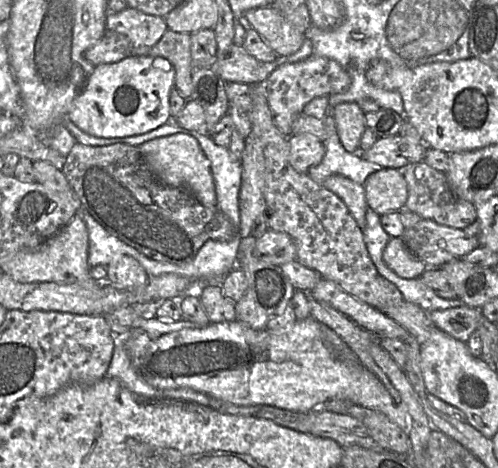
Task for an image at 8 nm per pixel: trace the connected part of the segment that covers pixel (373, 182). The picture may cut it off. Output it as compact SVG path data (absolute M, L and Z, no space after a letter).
M382 168L370 174L363 186L368 207L378 215L382 216L405 208L408 189L400 170Z

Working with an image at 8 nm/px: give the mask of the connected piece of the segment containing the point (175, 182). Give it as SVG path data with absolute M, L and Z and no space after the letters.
M184 133L173 134L147 141L138 149L151 172L160 182L169 187L189 190L206 207L217 206L211 164L194 137Z

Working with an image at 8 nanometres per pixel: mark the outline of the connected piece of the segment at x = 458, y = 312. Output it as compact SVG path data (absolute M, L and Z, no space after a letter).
M466 305L447 310L434 310L428 313L433 325L453 338L466 343L477 330L482 319L482 308Z

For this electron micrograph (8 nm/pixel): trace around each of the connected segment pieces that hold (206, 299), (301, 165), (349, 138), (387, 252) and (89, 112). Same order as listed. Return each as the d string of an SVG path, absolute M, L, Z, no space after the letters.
M205 284L198 294L210 323L236 319L234 303L224 296L220 284Z
M296 134L288 137L289 161L298 173L307 174L323 159L323 142L311 134Z
M342 102L332 108L336 131L342 146L350 153L360 153L360 139L367 128L365 113L357 103Z
M391 237L383 250L382 259L388 268L405 279L418 278L428 269L407 249L400 237Z
M151 55L132 56L117 63L94 66L85 89L74 99L67 114L83 132L98 138L123 138L152 131L172 120L170 93L175 88L175 69L164 71L154 67Z

